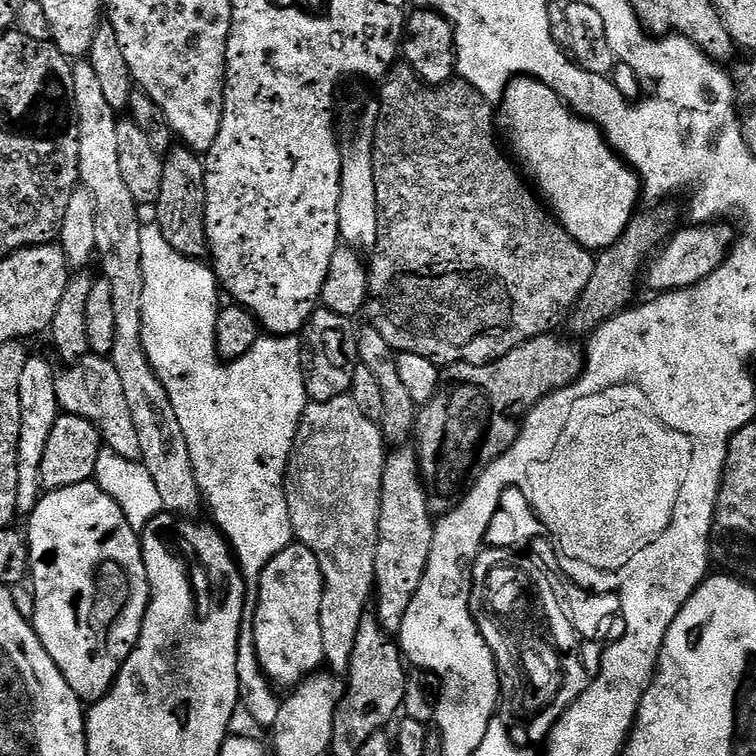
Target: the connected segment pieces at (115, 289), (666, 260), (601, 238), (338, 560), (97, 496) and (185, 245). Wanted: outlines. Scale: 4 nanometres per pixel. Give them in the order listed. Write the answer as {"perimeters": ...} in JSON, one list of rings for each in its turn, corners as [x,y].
{"perimeters":[[[[87,62],[72,64],[72,105],[76,108],[80,139],[80,184],[88,191],[90,198],[94,198],[96,256],[98,264],[100,260],[101,270],[104,271],[101,272],[103,279],[110,282],[110,291],[114,298],[114,350],[110,359],[114,370],[118,370],[118,378],[122,378],[122,390],[126,394],[126,403],[130,406],[130,418],[134,418],[134,430],[138,430],[140,460],[144,468],[150,470],[150,478],[154,478],[158,495],[162,497],[164,512],[188,518],[202,508],[200,487],[194,478],[190,450],[186,446],[182,426],[178,426],[178,414],[174,414],[174,406],[170,406],[170,398],[162,382],[154,374],[142,346],[142,219],[136,213],[139,212],[138,206],[134,198],[130,198],[130,190],[126,190],[122,170],[118,167],[118,114],[106,102],[98,78],[94,75],[94,66]]],[[[728,222],[696,224],[692,228],[681,227],[675,236],[668,239],[667,244],[648,261],[646,280],[653,288],[653,293],[663,294],[677,292],[679,288],[693,288],[698,282],[705,280],[714,270],[724,264],[734,243],[734,232]]],[[[530,76],[509,82],[498,105],[498,128],[523,175],[583,248],[609,248],[626,231],[638,211],[636,203],[642,200],[640,177],[612,151],[604,133],[592,121],[577,116],[553,88]]],[[[346,395],[330,402],[309,403],[300,419],[300,429],[296,432],[296,441],[288,459],[288,470],[284,473],[284,493],[288,499],[293,537],[316,555],[322,570],[322,646],[327,667],[336,674],[348,671],[358,628],[362,626],[362,618],[369,611],[374,596],[374,562],[376,543],[380,537],[380,499],[385,459],[386,441],[379,423],[362,414],[351,395]]],[[[92,480],[82,482],[78,486],[66,486],[65,488],[45,491],[37,502],[36,509],[32,511],[32,515],[27,517],[26,524],[28,524],[26,539],[28,541],[30,591],[34,597],[34,614],[30,618],[30,623],[35,628],[46,654],[50,654],[50,658],[54,658],[54,666],[58,666],[58,670],[62,670],[62,678],[66,678],[70,690],[74,690],[74,694],[78,694],[80,701],[95,702],[101,700],[112,689],[112,683],[115,682],[117,674],[120,673],[120,667],[134,650],[134,646],[138,642],[138,634],[142,630],[144,615],[148,613],[150,593],[141,537],[132,529],[130,522],[126,522],[126,514],[122,514],[118,502],[114,502],[114,498],[110,498],[110,494],[103,492]]],[[[173,147],[172,151],[164,156],[162,190],[158,190],[158,198],[154,205],[154,220],[160,225],[166,242],[170,242],[170,246],[174,246],[178,254],[191,260],[204,260],[209,255],[205,202],[203,159],[190,148]]]]}

